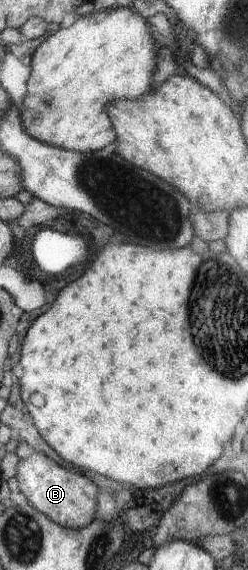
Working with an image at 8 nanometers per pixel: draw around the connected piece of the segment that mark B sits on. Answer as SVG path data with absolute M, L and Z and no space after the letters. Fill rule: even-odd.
M39 453L18 461L16 475L19 492L37 511L45 514L52 522L74 530L84 528L95 517L98 487L83 475L68 471L57 465L51 458Z

